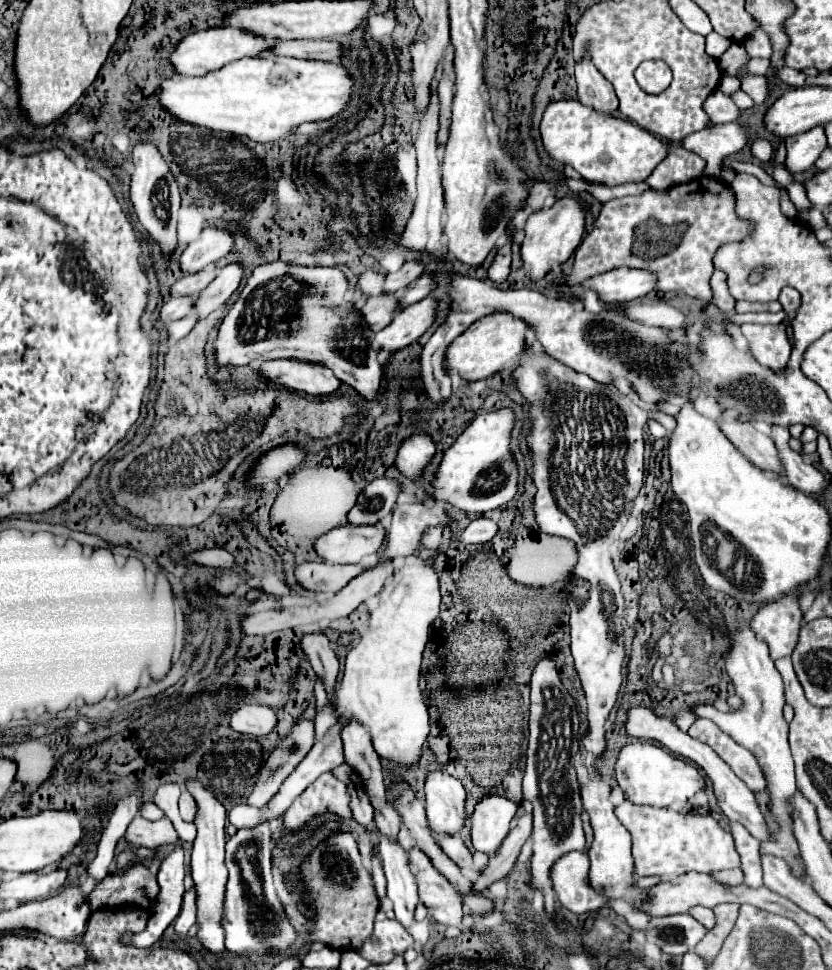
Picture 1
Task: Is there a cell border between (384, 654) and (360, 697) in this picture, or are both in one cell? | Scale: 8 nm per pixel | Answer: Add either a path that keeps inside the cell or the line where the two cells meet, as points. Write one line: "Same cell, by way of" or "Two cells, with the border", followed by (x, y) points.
Same cell, by way of (373, 674)

